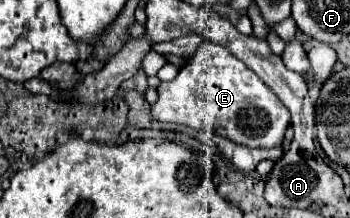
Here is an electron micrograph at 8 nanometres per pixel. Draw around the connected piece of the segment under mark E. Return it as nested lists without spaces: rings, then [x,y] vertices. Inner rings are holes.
[[[205,43],[193,61],[173,81],[161,83],[157,91],[159,99],[151,107],[151,115],[157,121],[211,131],[253,149],[279,147],[291,121],[289,109],[285,109],[277,95],[243,61],[237,61],[229,49],[213,43]]]

